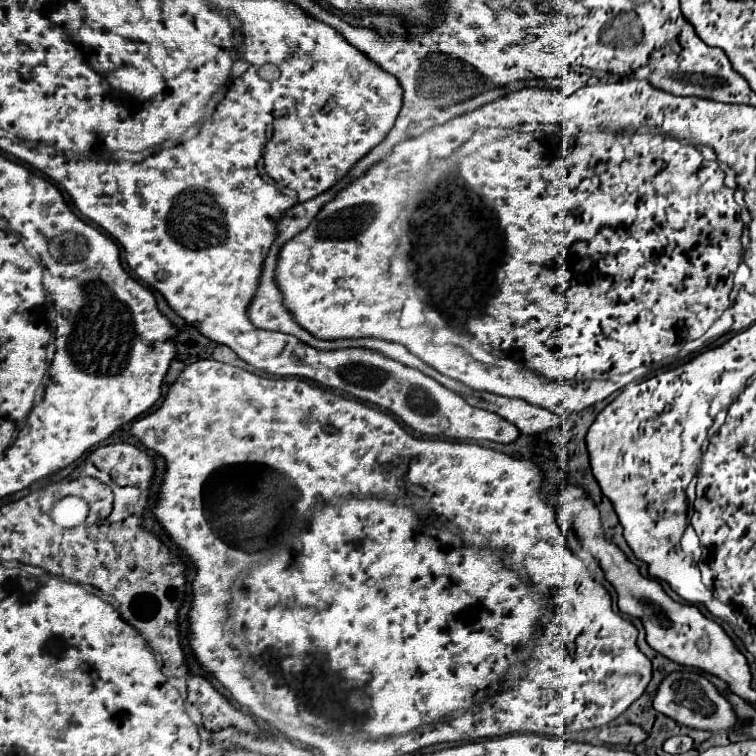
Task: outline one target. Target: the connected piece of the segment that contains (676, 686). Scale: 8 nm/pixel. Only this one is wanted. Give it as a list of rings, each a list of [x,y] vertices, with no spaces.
[[[675,671],[675,673],[665,675],[657,687],[653,707],[659,713],[675,719],[677,723],[693,727],[693,729],[723,731],[723,729],[731,729],[737,723],[737,717],[729,701],[723,695],[719,695],[715,685],[705,675],[695,673],[695,671]]]

